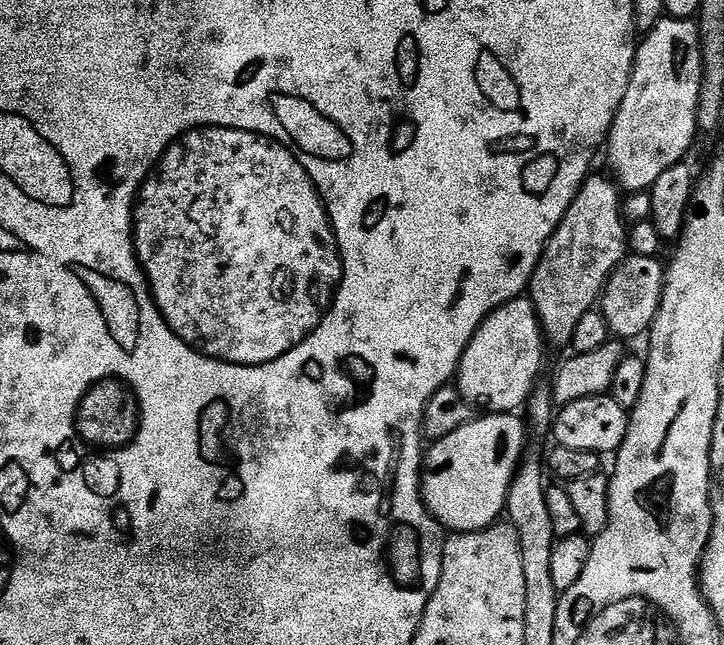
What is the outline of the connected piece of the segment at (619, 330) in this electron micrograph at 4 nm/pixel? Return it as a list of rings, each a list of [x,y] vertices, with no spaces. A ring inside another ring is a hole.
[[[629,255],[616,267],[604,287],[602,299],[599,301],[599,311],[603,312],[608,323],[609,333],[621,341],[629,342],[635,336],[640,336],[651,329],[654,318],[662,302],[664,289],[664,274],[666,271],[663,263],[655,256]]]

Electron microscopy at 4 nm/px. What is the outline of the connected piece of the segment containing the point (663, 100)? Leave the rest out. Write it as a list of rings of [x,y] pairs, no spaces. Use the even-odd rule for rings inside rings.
[[[662,19],[639,41],[630,86],[606,141],[611,175],[625,193],[651,190],[665,170],[687,157],[684,155],[698,136],[696,111],[701,86],[699,23],[695,19]]]

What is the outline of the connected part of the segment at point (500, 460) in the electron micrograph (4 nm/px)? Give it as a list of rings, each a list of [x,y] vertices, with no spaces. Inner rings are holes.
[[[494,412],[481,417],[481,420],[479,417],[466,422],[466,426],[458,426],[458,430],[454,430],[454,434],[446,434],[446,438],[431,441],[422,456],[420,493],[424,496],[424,505],[428,507],[441,529],[452,534],[480,532],[483,528],[491,528],[505,515],[508,491],[526,451],[526,424],[521,417],[519,420],[519,415]]]

